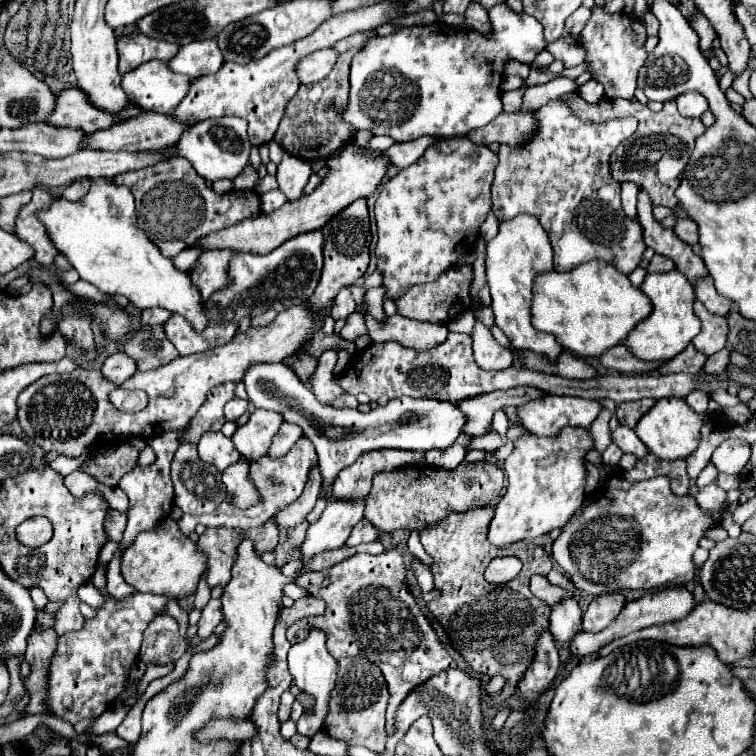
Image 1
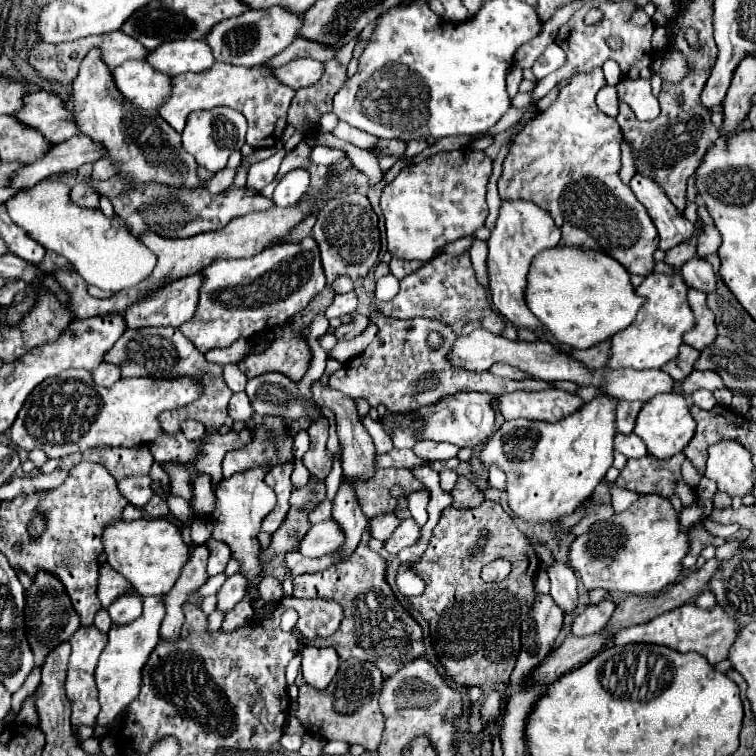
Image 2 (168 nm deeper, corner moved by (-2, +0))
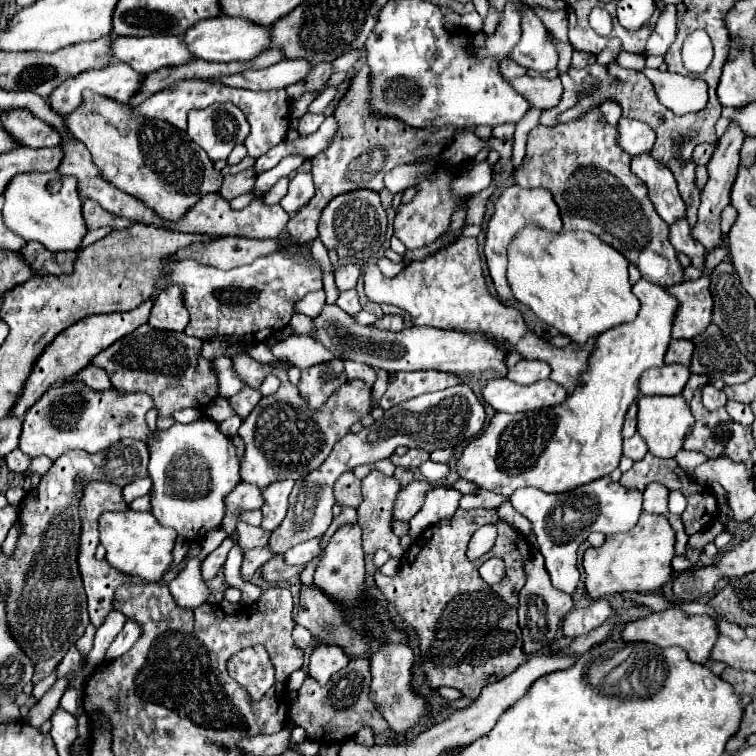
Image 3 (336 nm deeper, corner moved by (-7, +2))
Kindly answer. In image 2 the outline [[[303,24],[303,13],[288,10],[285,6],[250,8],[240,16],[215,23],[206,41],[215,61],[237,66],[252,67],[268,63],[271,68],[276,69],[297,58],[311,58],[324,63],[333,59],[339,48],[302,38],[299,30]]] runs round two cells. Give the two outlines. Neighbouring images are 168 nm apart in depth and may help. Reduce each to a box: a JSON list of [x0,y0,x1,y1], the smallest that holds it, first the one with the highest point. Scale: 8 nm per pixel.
[[207,6,304,67],[268,35,338,69]]

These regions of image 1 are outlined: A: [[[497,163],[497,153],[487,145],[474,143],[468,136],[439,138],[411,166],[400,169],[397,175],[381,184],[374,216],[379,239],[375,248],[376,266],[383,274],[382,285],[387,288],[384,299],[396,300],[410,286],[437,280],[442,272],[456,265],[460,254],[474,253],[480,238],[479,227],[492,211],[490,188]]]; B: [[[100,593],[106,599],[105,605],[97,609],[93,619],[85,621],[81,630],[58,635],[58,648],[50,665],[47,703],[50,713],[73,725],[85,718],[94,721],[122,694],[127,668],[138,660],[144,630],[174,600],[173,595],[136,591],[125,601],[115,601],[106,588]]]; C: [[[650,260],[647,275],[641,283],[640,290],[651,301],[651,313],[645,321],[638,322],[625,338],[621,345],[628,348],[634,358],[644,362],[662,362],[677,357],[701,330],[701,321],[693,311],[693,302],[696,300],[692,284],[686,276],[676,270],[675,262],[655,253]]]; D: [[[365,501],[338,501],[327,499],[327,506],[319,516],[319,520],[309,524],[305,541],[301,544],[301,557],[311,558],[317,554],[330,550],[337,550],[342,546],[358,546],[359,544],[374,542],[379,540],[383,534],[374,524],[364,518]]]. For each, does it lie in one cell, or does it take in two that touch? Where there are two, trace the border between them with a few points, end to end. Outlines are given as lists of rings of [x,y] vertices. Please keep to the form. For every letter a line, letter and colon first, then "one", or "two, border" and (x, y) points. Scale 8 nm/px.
A: one
B: one
C: two, border (675, 269), (661, 271), (648, 272)
D: two, border (363, 518), (352, 528), (345, 542), (346, 544)

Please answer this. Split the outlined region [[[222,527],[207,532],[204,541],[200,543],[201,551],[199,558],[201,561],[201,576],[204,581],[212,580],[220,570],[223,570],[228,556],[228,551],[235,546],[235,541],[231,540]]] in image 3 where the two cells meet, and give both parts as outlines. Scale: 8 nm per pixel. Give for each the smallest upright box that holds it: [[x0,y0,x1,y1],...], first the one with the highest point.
[[198,527,229,560],[201,537,235,581]]

